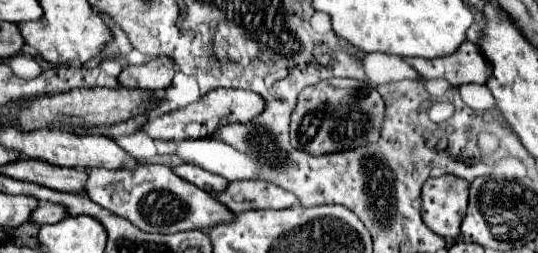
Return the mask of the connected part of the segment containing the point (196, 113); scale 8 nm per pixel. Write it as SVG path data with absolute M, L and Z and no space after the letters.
M216 88L202 96L202 100L188 104L186 108L162 114L162 116L150 116L148 122L142 126L142 130L154 138L154 140L188 140L188 138L206 138L214 134L220 126L228 122L246 122L256 118L264 108L262 96L250 92L250 90L232 90L232 88Z

